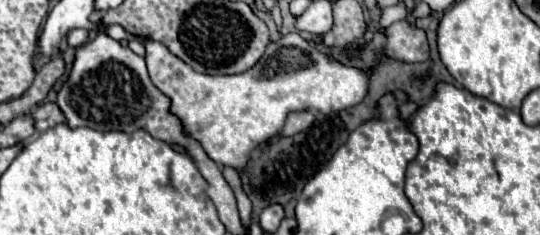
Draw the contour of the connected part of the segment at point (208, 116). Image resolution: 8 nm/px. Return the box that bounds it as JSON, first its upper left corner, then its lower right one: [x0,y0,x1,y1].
[146,32,370,170]

